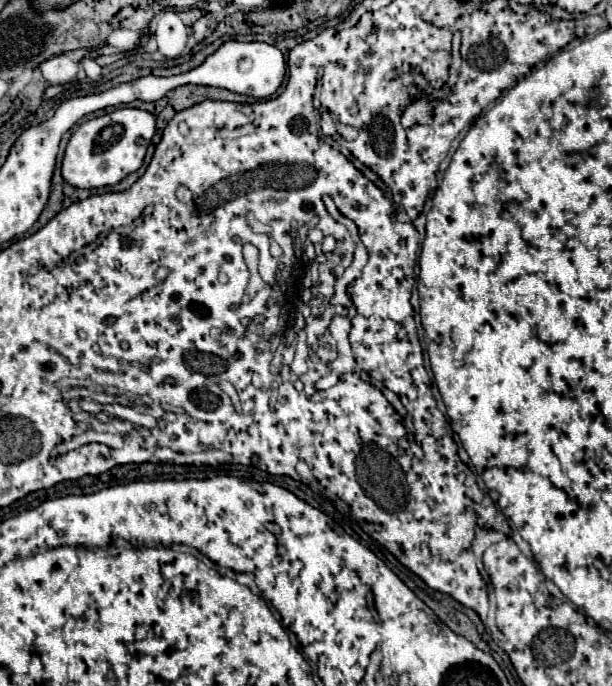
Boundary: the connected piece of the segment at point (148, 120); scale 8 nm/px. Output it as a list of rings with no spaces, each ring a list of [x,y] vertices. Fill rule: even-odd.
[[[120,108],[110,114],[92,118],[72,134],[62,160],[62,178],[74,188],[114,186],[130,172],[142,166],[146,144],[156,132],[156,118],[138,108]]]

